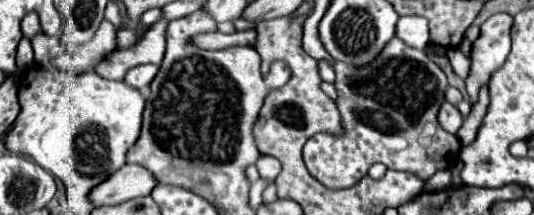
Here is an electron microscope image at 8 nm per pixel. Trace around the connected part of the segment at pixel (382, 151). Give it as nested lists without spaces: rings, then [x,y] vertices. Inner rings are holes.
[[[394,37],[382,51],[382,55],[372,61],[372,65],[366,67],[350,67],[344,63],[334,65],[336,71],[336,91],[338,91],[338,111],[342,115],[344,133],[334,137],[328,133],[314,135],[304,145],[304,161],[312,177],[316,177],[322,185],[330,189],[342,189],[352,187],[364,177],[372,163],[384,163],[388,169],[398,171],[410,171],[418,177],[430,179],[436,171],[448,169],[454,165],[462,143],[456,135],[450,135],[444,131],[438,123],[438,109],[444,103],[444,89],[448,87],[444,71],[428,61],[428,55],[424,51],[412,49],[410,45],[404,45],[398,37]]]

